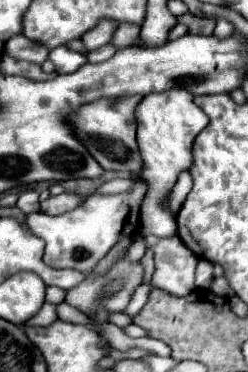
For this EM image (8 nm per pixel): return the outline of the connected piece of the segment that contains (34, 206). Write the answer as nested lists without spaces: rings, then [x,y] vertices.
[[[26,190],[20,194],[18,198],[18,204],[16,204],[24,214],[30,214],[30,212],[38,212],[40,210],[40,200],[38,200],[38,192],[36,190]]]

